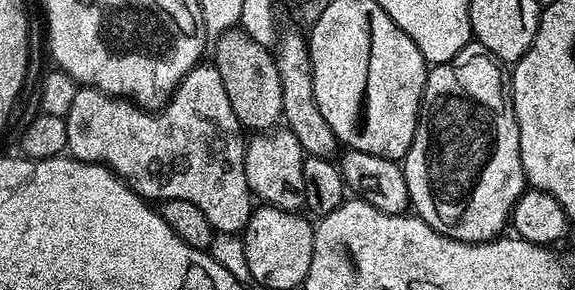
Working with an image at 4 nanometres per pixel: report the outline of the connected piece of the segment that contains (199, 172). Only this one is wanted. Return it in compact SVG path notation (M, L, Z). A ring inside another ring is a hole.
M199 62L178 83L169 100L157 110L147 110L133 100L109 96L99 88L82 86L72 101L72 110L68 110L65 118L68 126L66 152L73 159L104 165L147 202L183 200L200 206L200 210L204 210L204 218L208 218L215 233L241 234L246 231L252 211L252 193L244 174L248 140L242 123L232 110L232 102L228 102L220 70L216 70L213 63Z

